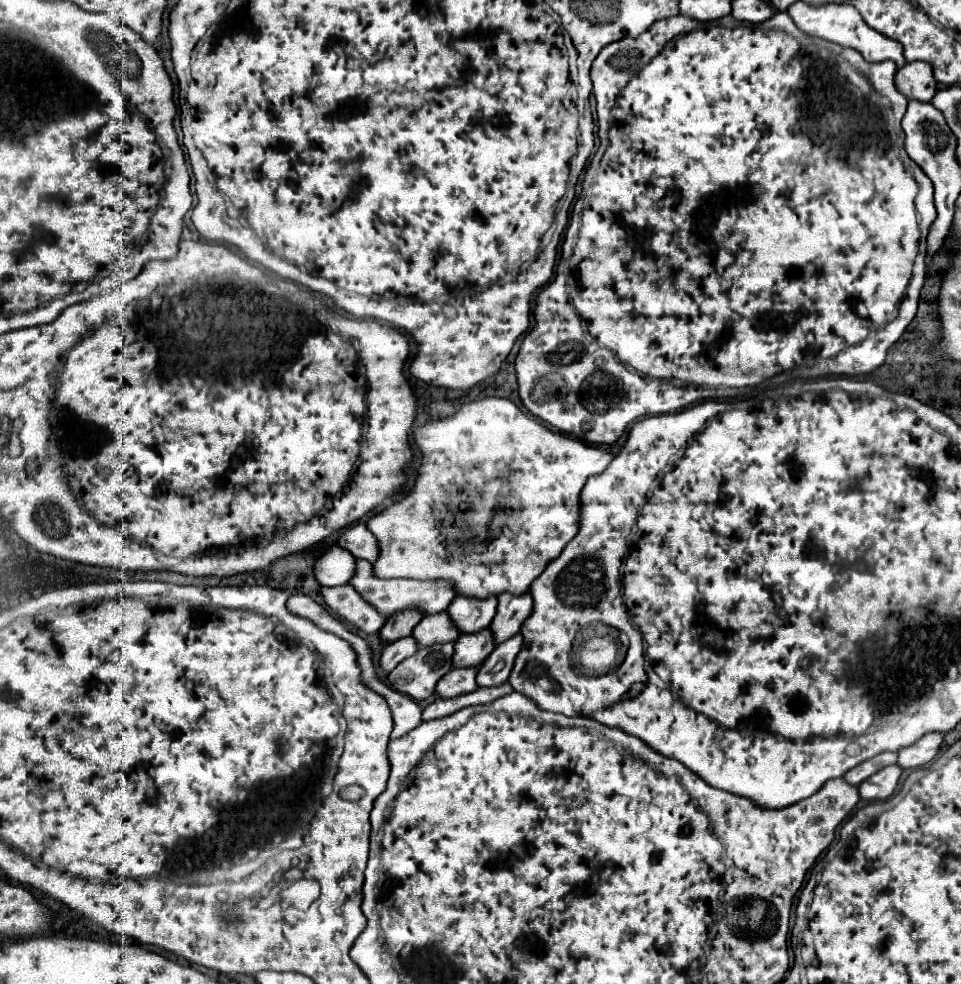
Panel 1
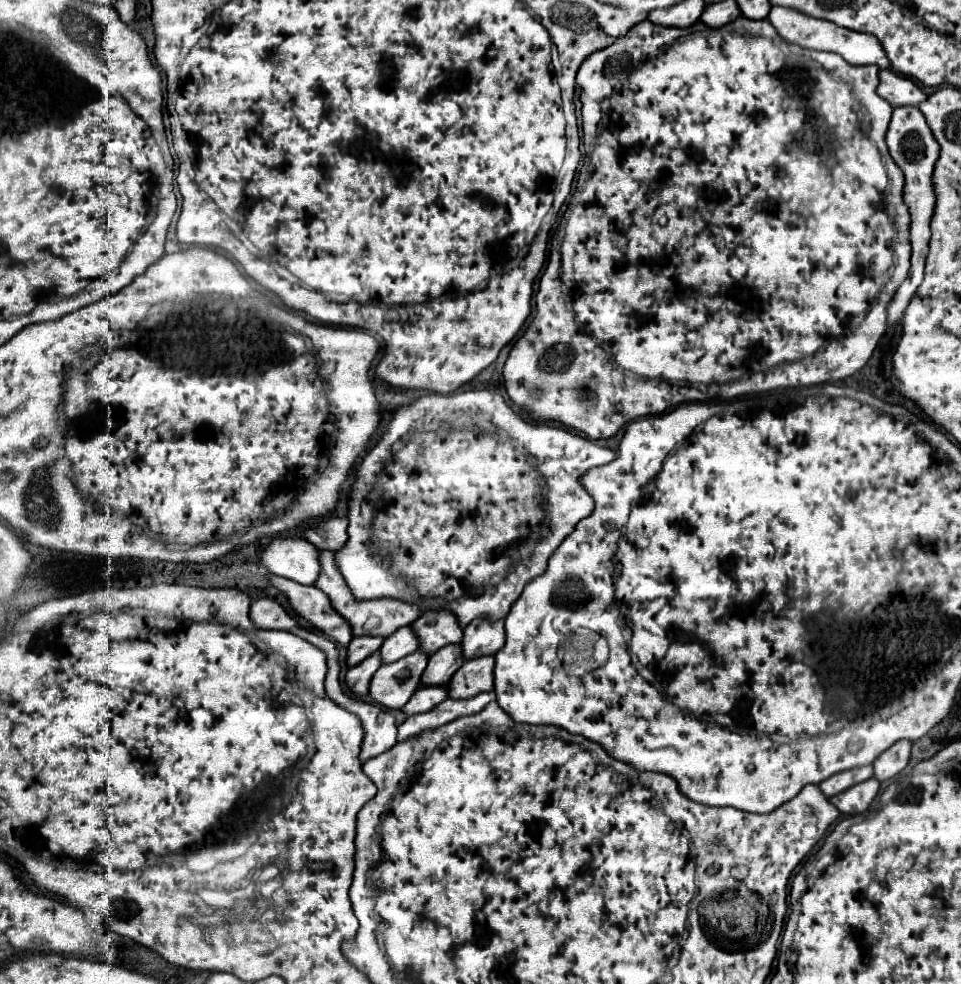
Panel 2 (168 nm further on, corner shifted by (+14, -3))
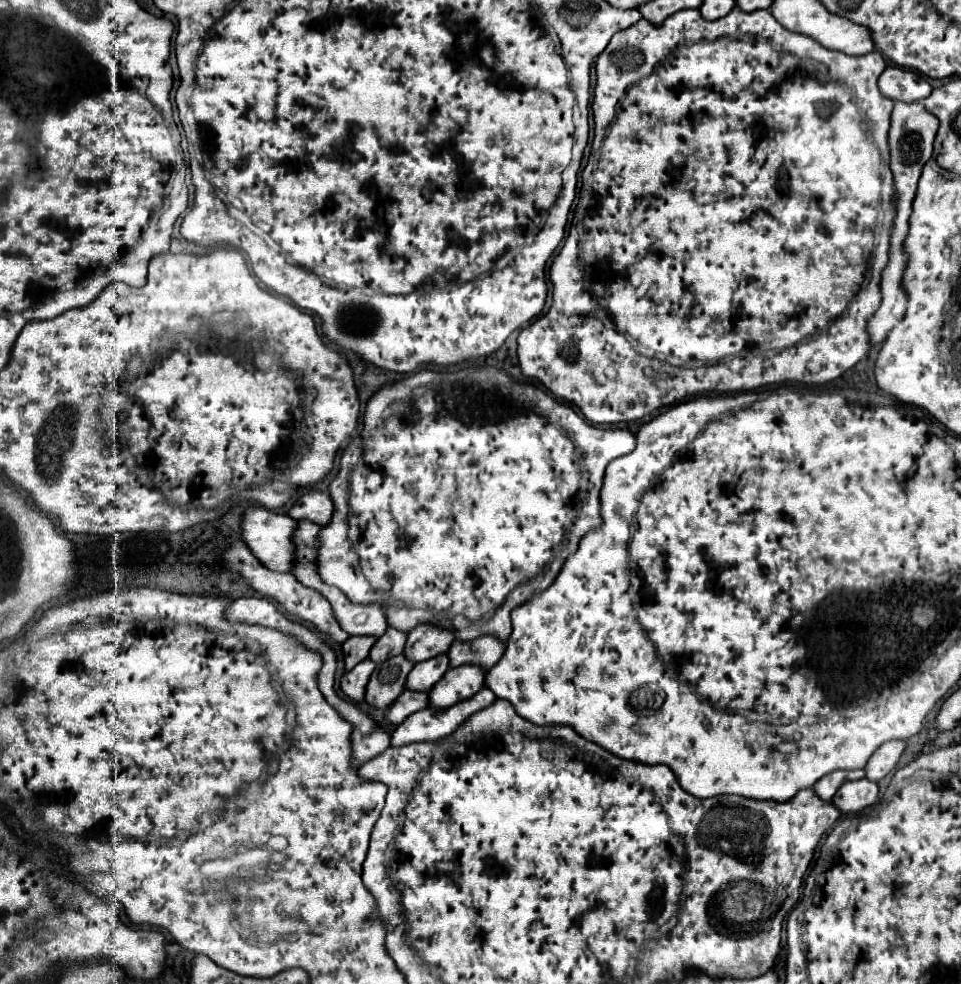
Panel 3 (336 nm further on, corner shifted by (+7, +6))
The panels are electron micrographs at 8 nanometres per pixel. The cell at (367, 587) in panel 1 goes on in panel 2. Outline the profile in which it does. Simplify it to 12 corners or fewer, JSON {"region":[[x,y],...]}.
{"region":[[320,550],[320,578],[354,636],[390,636],[422,610],[396,598],[358,602],[334,552]]}

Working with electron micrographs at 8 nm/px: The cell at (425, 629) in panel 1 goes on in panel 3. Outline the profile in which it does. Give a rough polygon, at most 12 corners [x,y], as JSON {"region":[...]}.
{"region":[[389,627],[371,647],[369,659],[383,663],[401,655],[407,633]]}

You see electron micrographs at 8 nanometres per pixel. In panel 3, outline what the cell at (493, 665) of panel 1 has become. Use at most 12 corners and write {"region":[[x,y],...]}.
{"region":[[475,665],[449,669],[429,691],[429,707],[445,709],[485,685]]}

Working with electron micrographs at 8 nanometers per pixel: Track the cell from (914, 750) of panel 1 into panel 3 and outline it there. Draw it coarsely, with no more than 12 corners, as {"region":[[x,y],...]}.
{"region":[[905,741],[883,743],[869,759],[865,777],[881,781],[905,751]]}

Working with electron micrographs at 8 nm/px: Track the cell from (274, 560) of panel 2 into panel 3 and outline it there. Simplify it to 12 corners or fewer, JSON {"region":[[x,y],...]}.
{"region":[[265,507],[241,517],[241,539],[273,571],[291,571],[297,523]]}

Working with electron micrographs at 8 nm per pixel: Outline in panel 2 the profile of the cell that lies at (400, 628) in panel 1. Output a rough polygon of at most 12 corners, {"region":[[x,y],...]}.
{"region":[[352,638],[348,666],[360,664],[380,650],[384,638]]}

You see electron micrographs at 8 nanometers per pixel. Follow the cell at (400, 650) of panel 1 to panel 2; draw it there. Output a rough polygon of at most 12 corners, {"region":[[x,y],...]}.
{"region":[[378,652],[346,672],[346,684],[360,698],[368,696],[368,684],[382,666]]}

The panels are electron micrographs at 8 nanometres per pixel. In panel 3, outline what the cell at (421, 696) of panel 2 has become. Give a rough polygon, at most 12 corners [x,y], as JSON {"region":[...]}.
{"region":[[405,689],[387,709],[385,719],[401,725],[425,709],[427,693]]}

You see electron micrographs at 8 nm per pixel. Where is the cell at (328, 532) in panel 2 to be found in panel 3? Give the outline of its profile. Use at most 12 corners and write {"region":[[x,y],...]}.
{"region":[[305,491],[289,509],[293,519],[329,523],[333,501],[323,491]]}

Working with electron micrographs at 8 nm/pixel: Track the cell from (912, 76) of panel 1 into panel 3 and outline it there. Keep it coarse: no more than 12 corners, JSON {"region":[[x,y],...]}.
{"region":[[889,65],[879,91],[891,101],[915,103],[933,87],[923,75]]}

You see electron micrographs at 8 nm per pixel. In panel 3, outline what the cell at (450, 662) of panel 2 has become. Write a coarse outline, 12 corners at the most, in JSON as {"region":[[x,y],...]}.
{"region":[[447,655],[415,663],[407,689],[431,691],[449,669]]}

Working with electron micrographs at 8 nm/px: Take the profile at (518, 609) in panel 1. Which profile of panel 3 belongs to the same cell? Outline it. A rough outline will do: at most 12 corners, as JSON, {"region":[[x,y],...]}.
{"region":[[491,635],[455,641],[449,667],[479,665],[489,671],[505,645]]}

